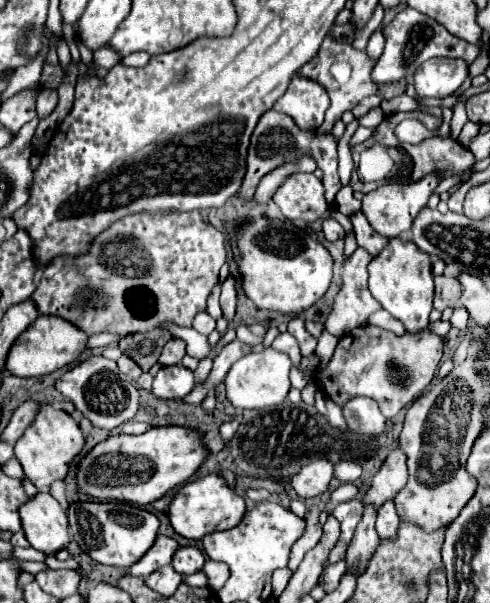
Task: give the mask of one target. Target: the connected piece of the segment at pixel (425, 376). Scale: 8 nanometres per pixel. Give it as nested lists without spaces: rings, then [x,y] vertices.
[[[360,326],[338,340],[332,360],[326,368],[316,370],[314,378],[338,406],[346,404],[352,396],[368,396],[378,402],[386,418],[394,418],[432,382],[442,360],[442,348],[444,338],[430,330],[396,336],[376,326]]]

